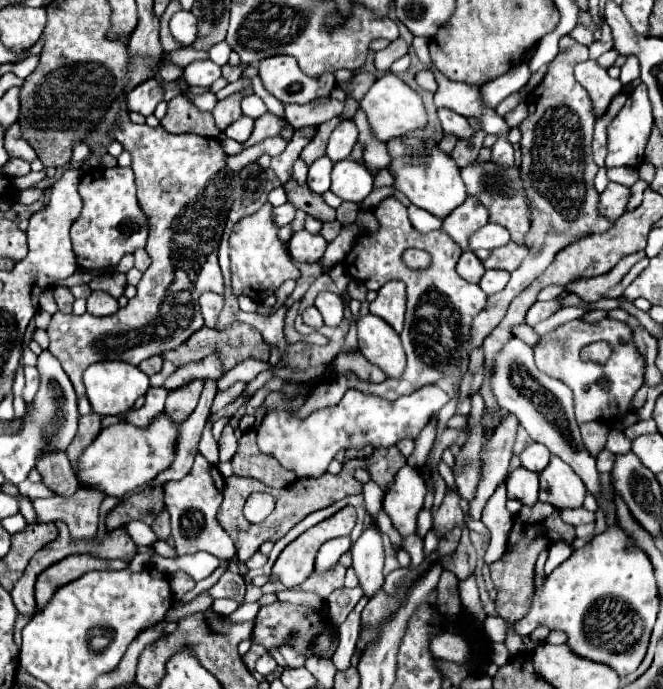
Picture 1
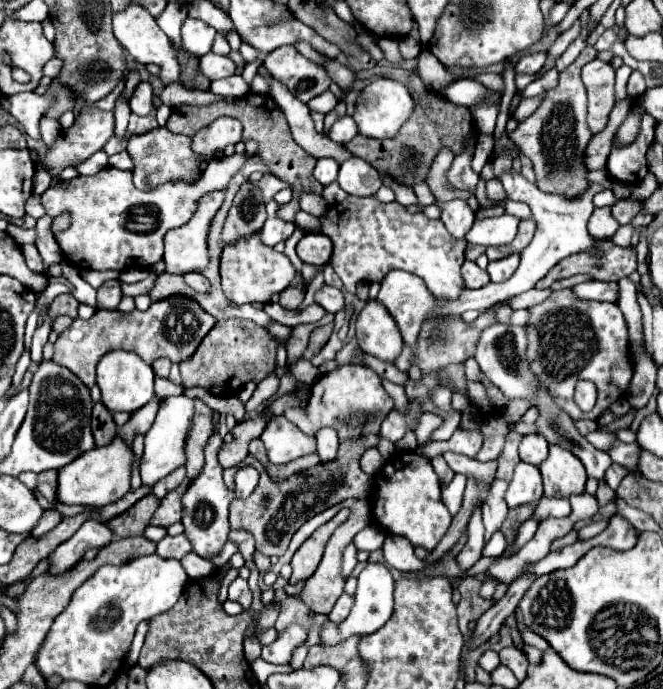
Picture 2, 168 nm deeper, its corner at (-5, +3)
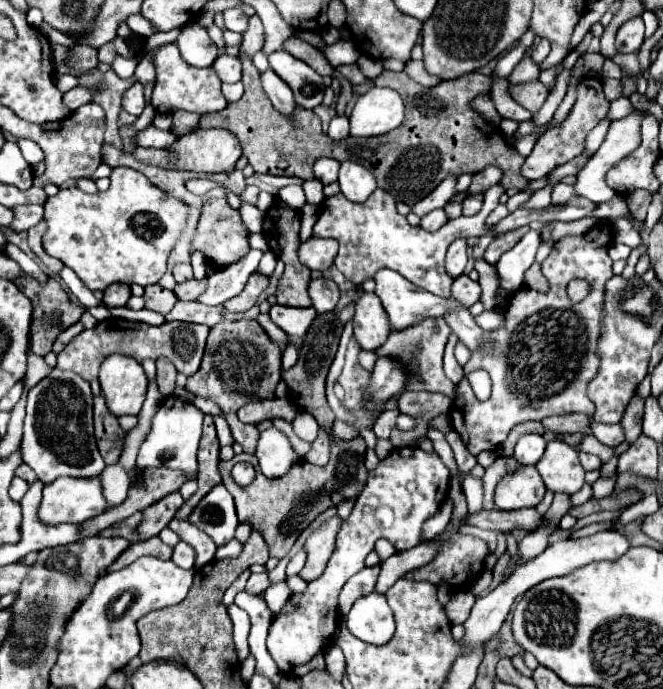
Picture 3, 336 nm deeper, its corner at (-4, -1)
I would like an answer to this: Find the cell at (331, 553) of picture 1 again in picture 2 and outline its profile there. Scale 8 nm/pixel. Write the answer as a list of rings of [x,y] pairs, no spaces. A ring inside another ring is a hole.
[[[370,523],[368,527],[364,527],[356,537],[354,537],[354,545],[362,551],[374,551],[378,547],[382,547],[384,543],[384,537],[386,537],[386,531],[374,523]]]

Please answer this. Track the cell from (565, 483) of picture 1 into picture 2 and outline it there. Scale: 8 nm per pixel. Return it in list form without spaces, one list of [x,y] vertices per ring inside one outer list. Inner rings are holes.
[[[550,447],[548,459],[540,465],[544,479],[544,495],[556,499],[568,499],[570,495],[578,495],[586,485],[584,465],[576,455],[564,451],[560,447]]]

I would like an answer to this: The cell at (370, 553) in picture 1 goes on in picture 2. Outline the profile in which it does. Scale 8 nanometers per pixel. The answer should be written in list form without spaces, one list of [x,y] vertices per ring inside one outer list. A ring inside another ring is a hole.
[[[366,563],[362,573],[358,575],[358,589],[356,589],[356,595],[354,595],[356,601],[354,601],[350,615],[342,623],[326,621],[320,627],[320,645],[332,647],[332,645],[346,641],[354,633],[370,635],[370,633],[378,631],[392,615],[392,609],[394,609],[392,593],[394,593],[394,579],[392,579],[392,573],[388,571],[388,567],[384,563]]]

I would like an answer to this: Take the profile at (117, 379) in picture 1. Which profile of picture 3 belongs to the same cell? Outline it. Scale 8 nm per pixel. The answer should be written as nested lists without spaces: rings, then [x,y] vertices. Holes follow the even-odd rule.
[[[111,355],[99,369],[101,393],[113,415],[137,415],[147,393],[147,375],[133,357]]]

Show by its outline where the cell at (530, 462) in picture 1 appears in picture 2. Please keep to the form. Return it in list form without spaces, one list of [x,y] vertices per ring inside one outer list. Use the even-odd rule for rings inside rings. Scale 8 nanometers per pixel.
[[[526,435],[520,443],[520,459],[538,467],[548,457],[548,447],[542,435]]]

